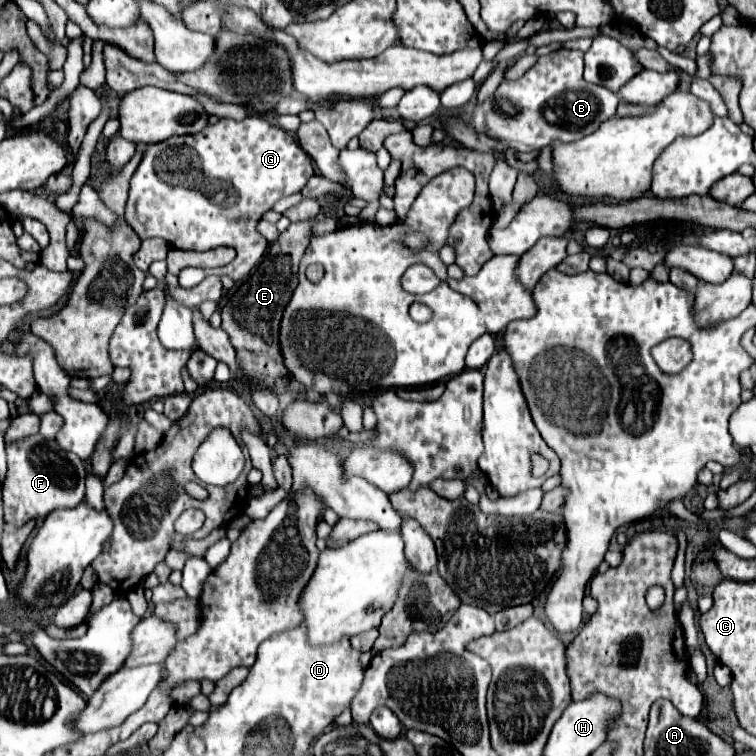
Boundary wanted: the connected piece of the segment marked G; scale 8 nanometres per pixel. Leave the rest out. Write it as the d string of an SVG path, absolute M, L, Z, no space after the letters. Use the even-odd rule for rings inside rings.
M258 115L242 121L220 119L200 133L148 145L130 179L126 221L140 239L160 237L176 249L208 251L220 245L236 249L236 259L226 267L182 269L178 275L182 287L194 287L208 275L228 275L239 282L268 249L268 241L256 229L258 221L278 199L300 193L312 175L312 159L292 135L268 119Z

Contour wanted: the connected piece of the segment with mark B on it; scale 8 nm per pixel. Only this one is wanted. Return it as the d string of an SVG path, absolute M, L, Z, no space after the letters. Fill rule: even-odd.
M562 47L540 57L520 79L502 81L496 93L474 109L470 123L476 131L502 141L516 151L538 151L556 139L566 143L578 141L610 119L620 103L618 95L610 93L610 89L584 81L582 67L582 51Z

